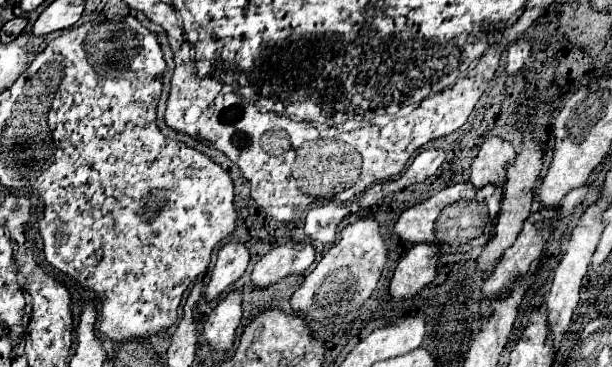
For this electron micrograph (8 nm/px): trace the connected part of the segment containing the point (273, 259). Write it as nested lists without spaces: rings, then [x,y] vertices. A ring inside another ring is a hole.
[[[286,243],[266,253],[252,269],[252,285],[266,289],[288,275],[304,273],[316,259],[316,251],[308,243]]]

